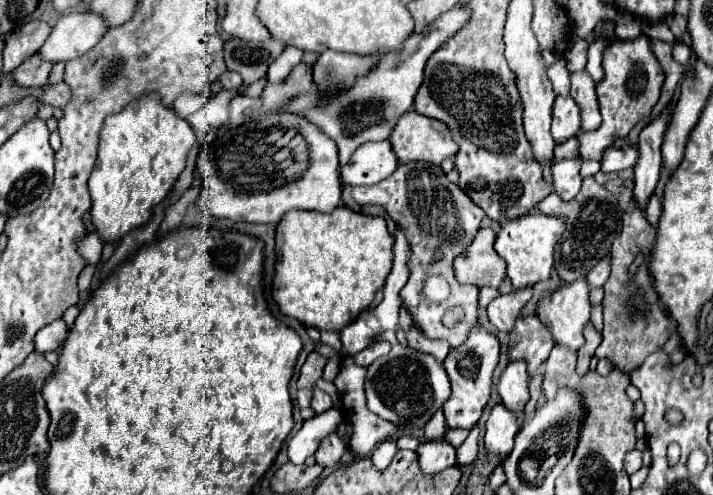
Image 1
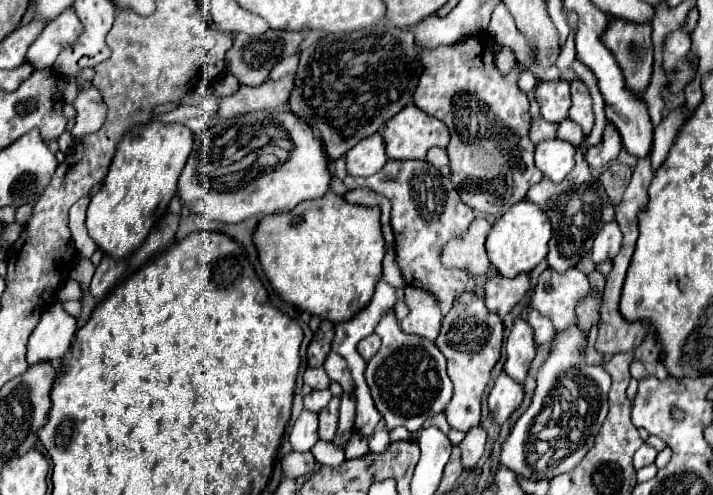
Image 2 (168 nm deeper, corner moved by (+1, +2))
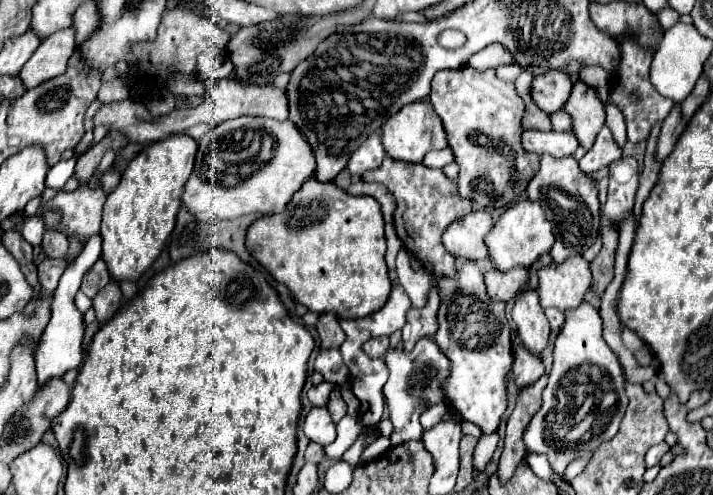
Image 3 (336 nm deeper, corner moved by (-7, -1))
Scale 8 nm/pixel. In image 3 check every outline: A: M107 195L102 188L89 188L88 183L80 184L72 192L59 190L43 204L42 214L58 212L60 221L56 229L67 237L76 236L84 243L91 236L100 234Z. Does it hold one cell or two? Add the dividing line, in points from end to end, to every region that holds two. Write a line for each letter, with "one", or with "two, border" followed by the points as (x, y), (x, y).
A: one

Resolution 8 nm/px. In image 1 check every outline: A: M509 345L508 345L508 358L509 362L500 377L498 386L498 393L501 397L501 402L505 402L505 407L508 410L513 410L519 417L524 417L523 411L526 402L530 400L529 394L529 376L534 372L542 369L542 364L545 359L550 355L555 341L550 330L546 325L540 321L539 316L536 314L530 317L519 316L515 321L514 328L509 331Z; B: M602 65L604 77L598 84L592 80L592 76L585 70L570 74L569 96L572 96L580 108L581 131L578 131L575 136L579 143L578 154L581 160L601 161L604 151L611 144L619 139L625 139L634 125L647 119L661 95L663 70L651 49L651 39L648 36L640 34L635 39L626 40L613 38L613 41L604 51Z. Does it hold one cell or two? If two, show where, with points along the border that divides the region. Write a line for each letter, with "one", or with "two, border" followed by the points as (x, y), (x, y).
A: two, border (509, 360), (522, 358), (526, 363), (526, 370), (530, 374)
B: two, border (597, 84), (595, 86), (595, 93), (600, 108), (601, 121), (596, 128), (581, 130)

